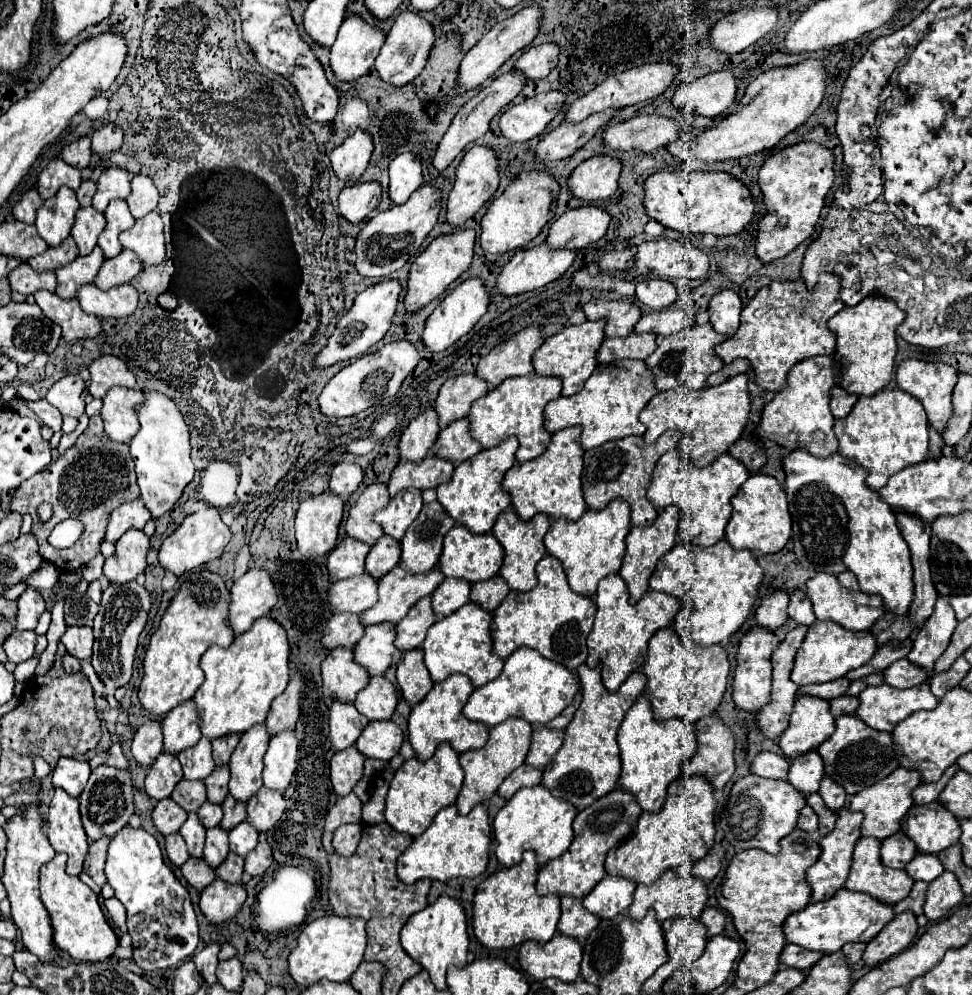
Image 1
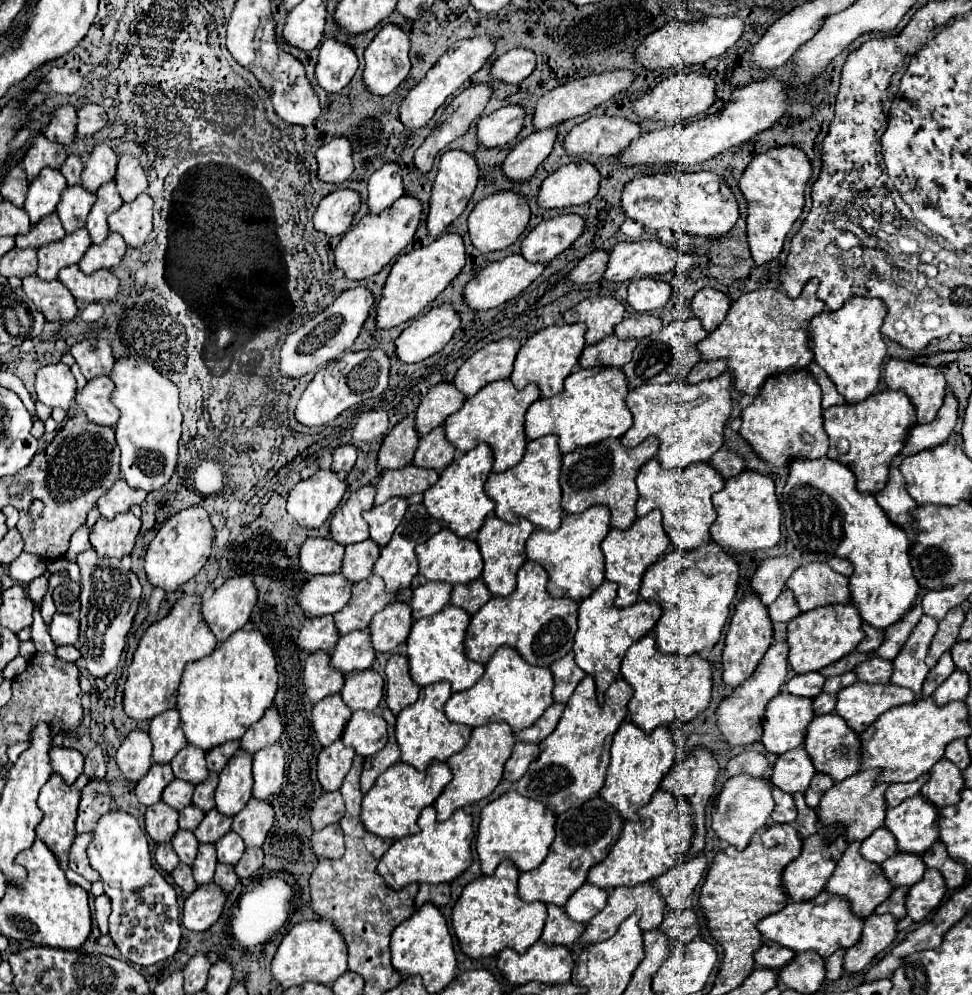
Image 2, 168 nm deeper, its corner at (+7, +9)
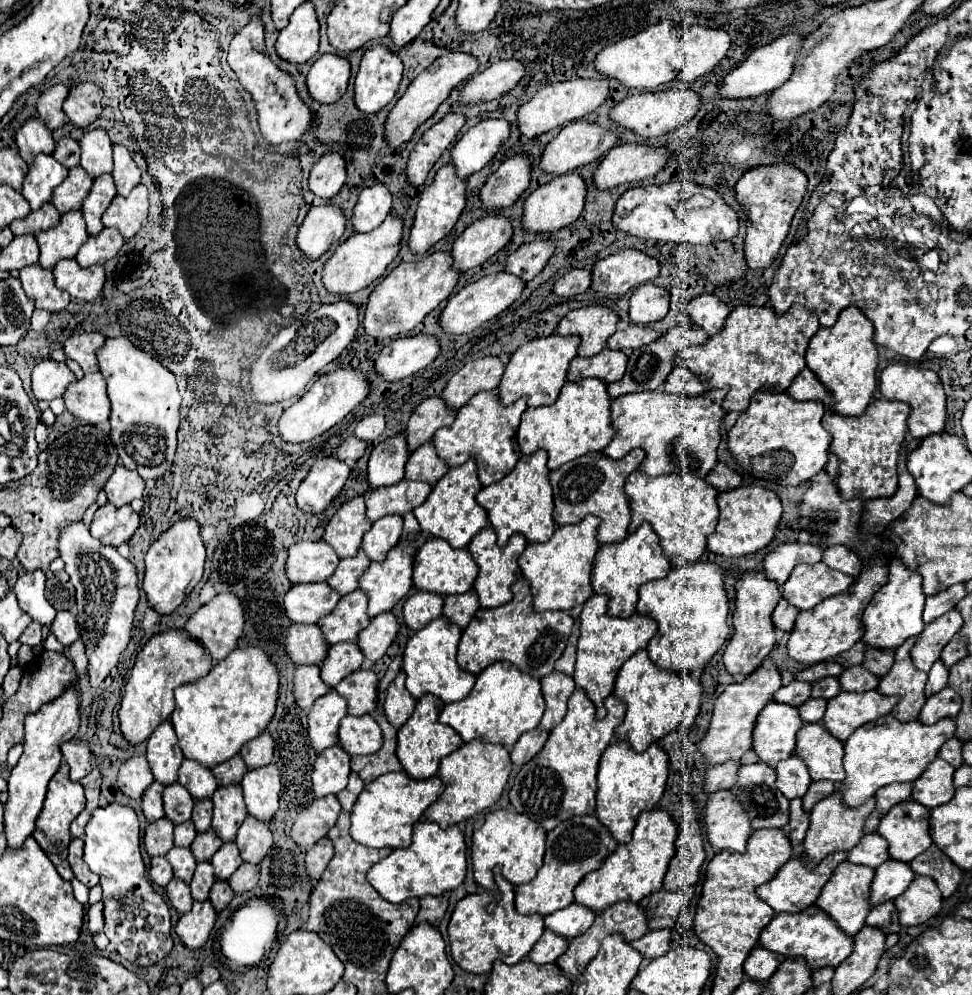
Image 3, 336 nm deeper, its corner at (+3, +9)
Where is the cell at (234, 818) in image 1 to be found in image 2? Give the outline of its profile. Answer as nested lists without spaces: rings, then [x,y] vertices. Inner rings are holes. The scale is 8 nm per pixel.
[[[212,809],[202,819],[202,823],[194,831],[194,835],[196,835],[198,843],[216,843],[220,837],[224,837],[230,831],[230,825],[232,825],[232,817],[224,817],[216,809]]]

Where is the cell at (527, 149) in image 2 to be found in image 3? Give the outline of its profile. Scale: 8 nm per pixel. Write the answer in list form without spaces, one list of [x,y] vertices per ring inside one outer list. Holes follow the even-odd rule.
[[[526,153],[512,155],[488,177],[486,185],[480,191],[480,199],[492,211],[510,207],[528,189],[530,177],[532,177],[530,155]]]

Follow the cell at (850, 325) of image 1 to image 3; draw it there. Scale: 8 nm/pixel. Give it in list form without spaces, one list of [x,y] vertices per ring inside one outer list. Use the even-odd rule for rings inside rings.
[[[858,307],[844,309],[832,327],[820,327],[810,339],[806,365],[834,395],[832,411],[840,415],[862,415],[876,389],[878,347],[874,343],[872,321]]]

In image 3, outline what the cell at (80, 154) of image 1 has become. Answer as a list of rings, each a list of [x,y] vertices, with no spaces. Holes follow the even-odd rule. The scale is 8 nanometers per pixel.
[[[54,85],[38,99],[38,115],[44,119],[50,131],[56,131],[66,123],[66,113],[62,111],[62,105],[68,97],[68,91],[70,89],[66,85]]]

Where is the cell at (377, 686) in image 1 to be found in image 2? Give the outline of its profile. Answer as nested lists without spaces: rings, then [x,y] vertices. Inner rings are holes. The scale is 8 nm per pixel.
[[[374,669],[352,671],[344,675],[340,695],[352,711],[376,711],[384,695],[384,681]]]

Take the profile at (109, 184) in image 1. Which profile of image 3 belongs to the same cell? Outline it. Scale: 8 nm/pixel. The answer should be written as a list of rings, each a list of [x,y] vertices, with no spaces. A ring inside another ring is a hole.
[[[94,129],[84,133],[82,141],[82,169],[90,177],[100,177],[104,173],[112,173],[112,143],[104,129]]]

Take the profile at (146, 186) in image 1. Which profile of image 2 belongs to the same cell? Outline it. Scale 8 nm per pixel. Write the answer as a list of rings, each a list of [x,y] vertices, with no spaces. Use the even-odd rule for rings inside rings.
[[[122,153],[120,159],[118,159],[118,169],[116,169],[114,183],[116,183],[118,193],[124,201],[136,199],[138,193],[144,193],[146,187],[148,187],[144,169],[140,167],[138,159],[128,155],[128,153]]]

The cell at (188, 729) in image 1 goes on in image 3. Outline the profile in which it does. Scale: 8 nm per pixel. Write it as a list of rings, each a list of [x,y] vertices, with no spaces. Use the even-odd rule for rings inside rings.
[[[164,721],[154,729],[152,737],[148,739],[146,757],[148,757],[148,763],[152,767],[156,781],[170,785],[178,779],[178,767],[184,755],[180,753],[176,731],[172,729],[170,721]]]

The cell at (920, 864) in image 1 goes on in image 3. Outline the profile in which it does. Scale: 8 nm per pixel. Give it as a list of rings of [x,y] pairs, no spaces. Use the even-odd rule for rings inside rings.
[[[888,859],[886,863],[882,863],[876,869],[876,877],[870,889],[872,907],[902,895],[908,889],[908,885],[914,881],[914,877],[916,873],[908,863],[900,863],[896,859]]]

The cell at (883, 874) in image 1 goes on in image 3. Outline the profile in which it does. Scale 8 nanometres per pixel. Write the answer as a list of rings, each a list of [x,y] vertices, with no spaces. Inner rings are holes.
[[[842,861],[842,863],[834,869],[830,881],[824,885],[824,889],[822,889],[822,893],[820,893],[818,901],[816,901],[816,905],[818,905],[822,911],[826,911],[832,919],[836,919],[838,925],[840,925],[848,935],[856,935],[856,931],[858,931],[860,927],[864,927],[866,917],[868,917],[868,913],[870,913],[870,909],[872,909],[872,905],[870,905],[870,901],[868,901],[868,899],[870,899],[872,881],[874,881],[874,871],[872,871],[870,867],[854,865],[854,863],[850,863],[850,861]]]

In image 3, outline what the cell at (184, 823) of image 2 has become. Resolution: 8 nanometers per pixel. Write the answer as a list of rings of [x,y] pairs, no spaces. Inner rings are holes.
[[[184,821],[184,823],[176,825],[176,829],[174,829],[174,845],[190,847],[194,837],[196,837],[196,827],[194,827],[192,821]]]

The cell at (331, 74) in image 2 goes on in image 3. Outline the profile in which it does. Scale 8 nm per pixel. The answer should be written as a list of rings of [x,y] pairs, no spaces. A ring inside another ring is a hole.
[[[324,53],[308,71],[308,91],[322,103],[336,103],[350,81],[350,61],[340,55]]]

